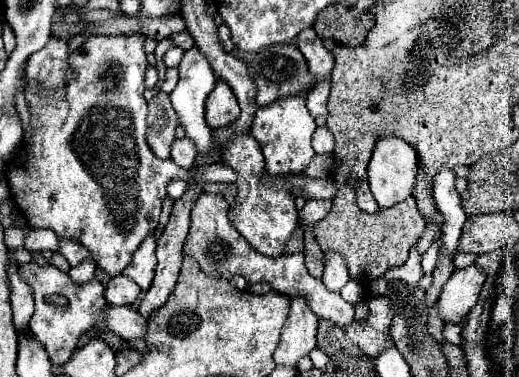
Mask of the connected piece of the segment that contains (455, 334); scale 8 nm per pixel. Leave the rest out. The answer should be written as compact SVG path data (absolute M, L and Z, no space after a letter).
M445 325L443 337L453 345L461 345L461 325Z

